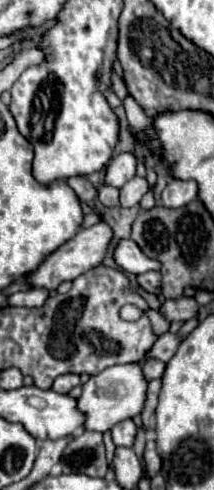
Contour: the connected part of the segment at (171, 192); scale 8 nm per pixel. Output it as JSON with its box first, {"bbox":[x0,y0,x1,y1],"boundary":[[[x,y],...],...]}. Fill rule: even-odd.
{"bbox":[162,179,198,207],"boundary":[[[172,179],[166,189],[162,191],[162,205],[166,207],[184,207],[192,199],[198,197],[198,183],[196,181],[182,181]]]}

